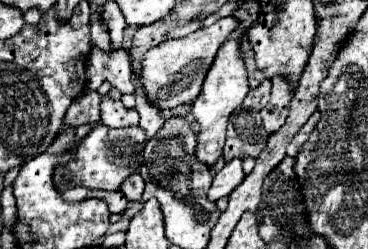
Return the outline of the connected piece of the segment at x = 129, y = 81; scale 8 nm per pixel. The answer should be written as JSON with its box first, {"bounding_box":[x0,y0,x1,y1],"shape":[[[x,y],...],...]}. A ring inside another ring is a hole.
{"bounding_box":[86,48,133,94],"shape":[[[125,48],[101,52],[93,50],[89,54],[86,64],[86,86],[90,90],[97,90],[101,82],[111,82],[121,94],[133,94],[133,72],[131,72],[131,58]]]}

